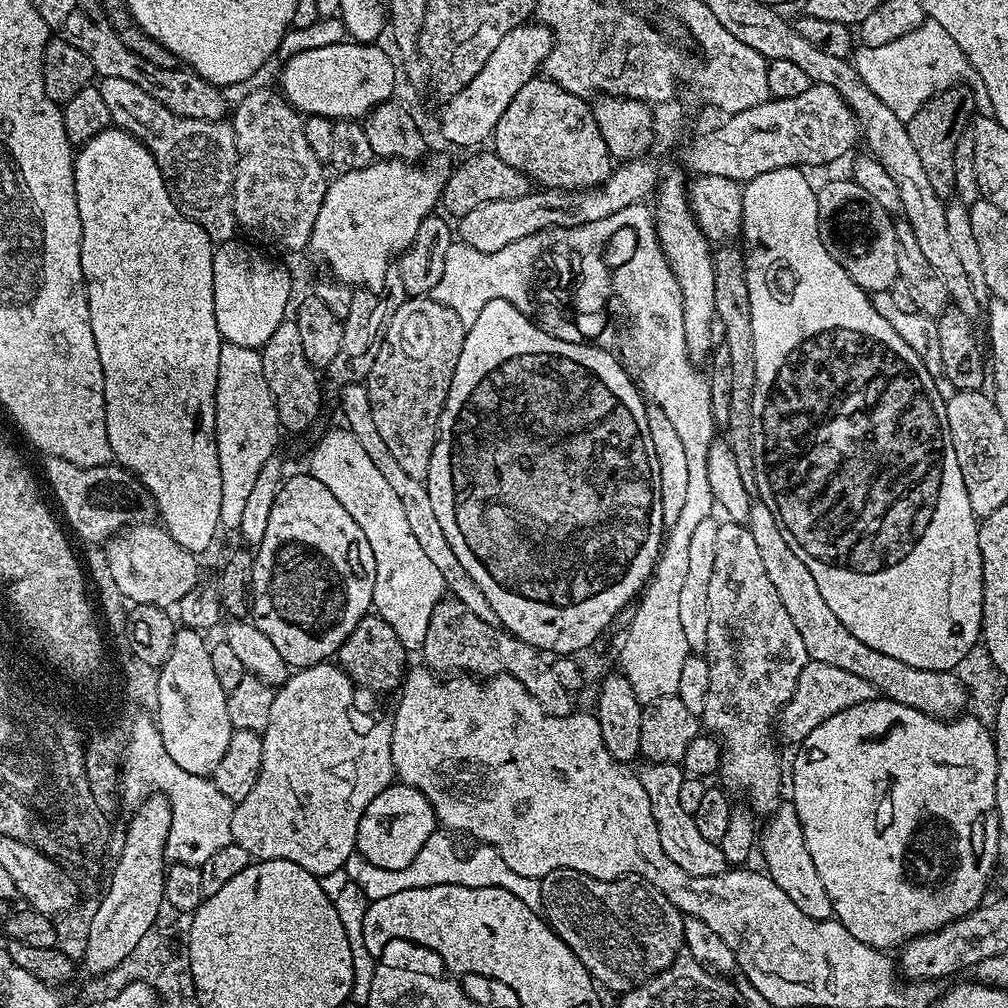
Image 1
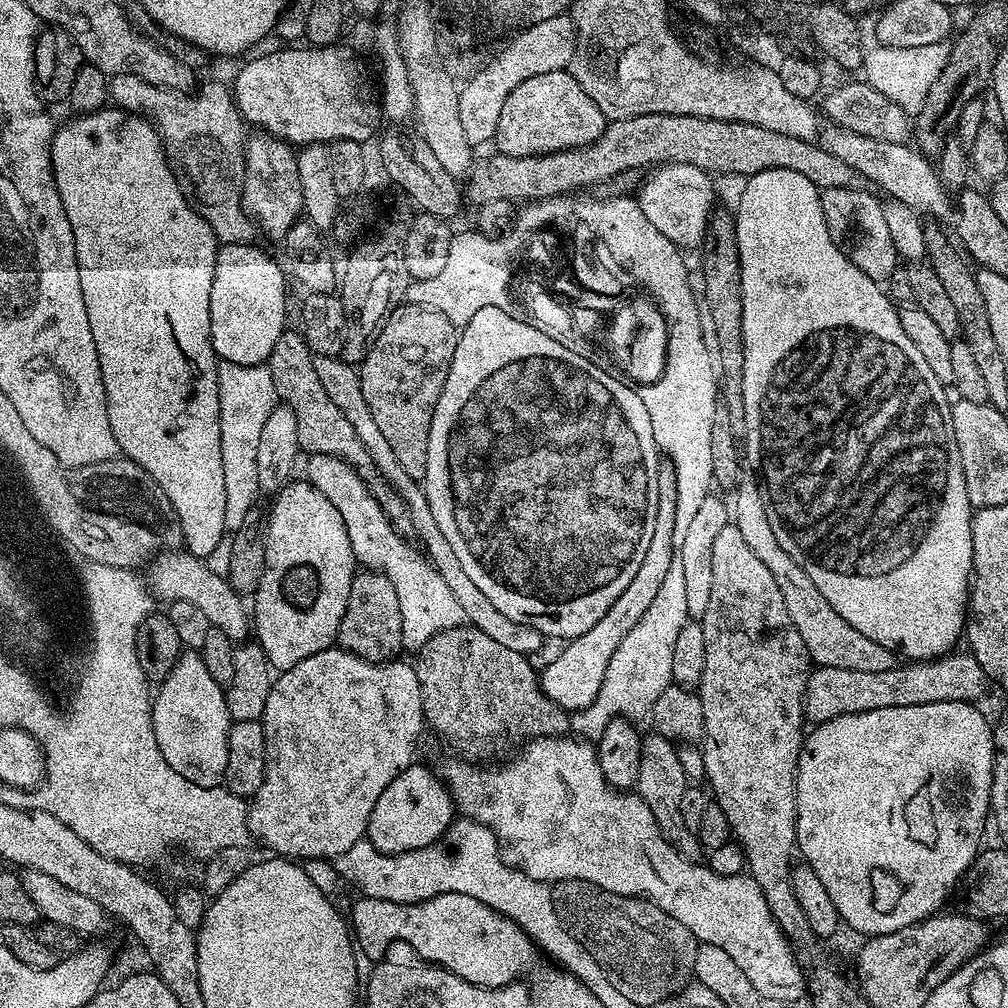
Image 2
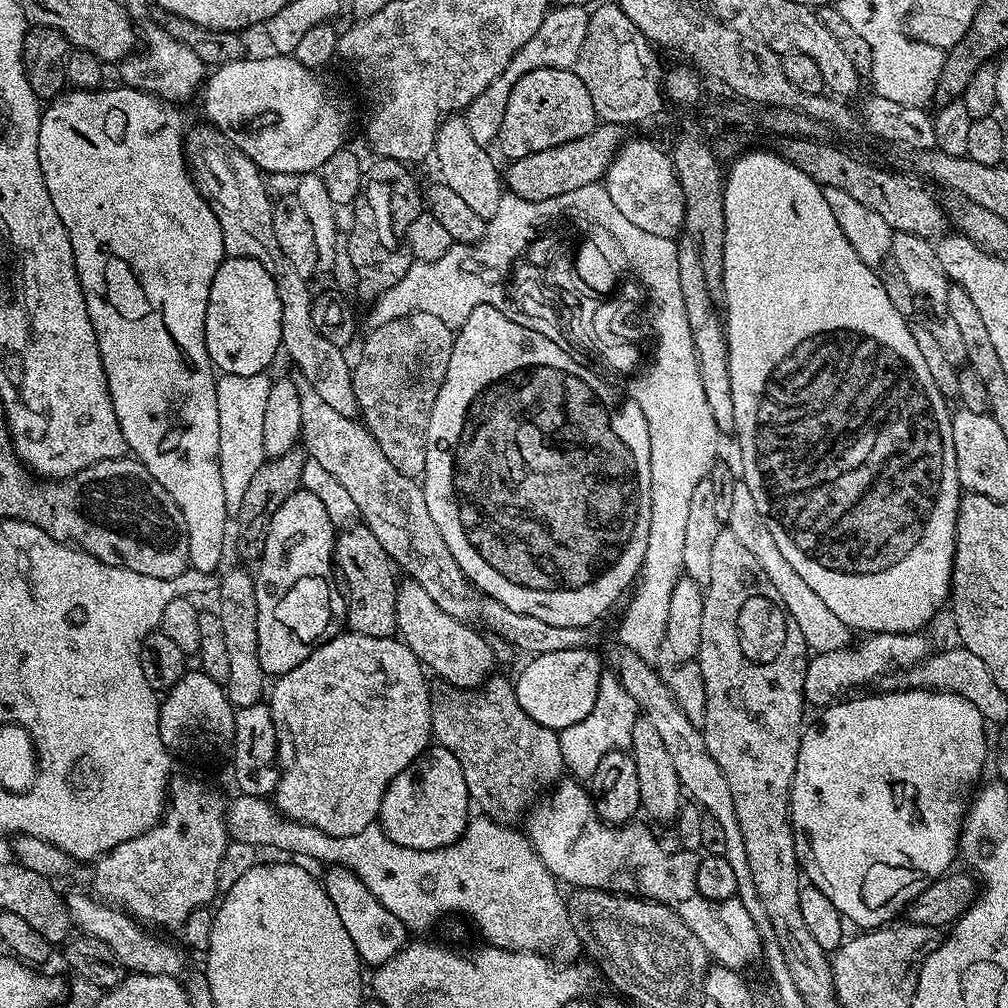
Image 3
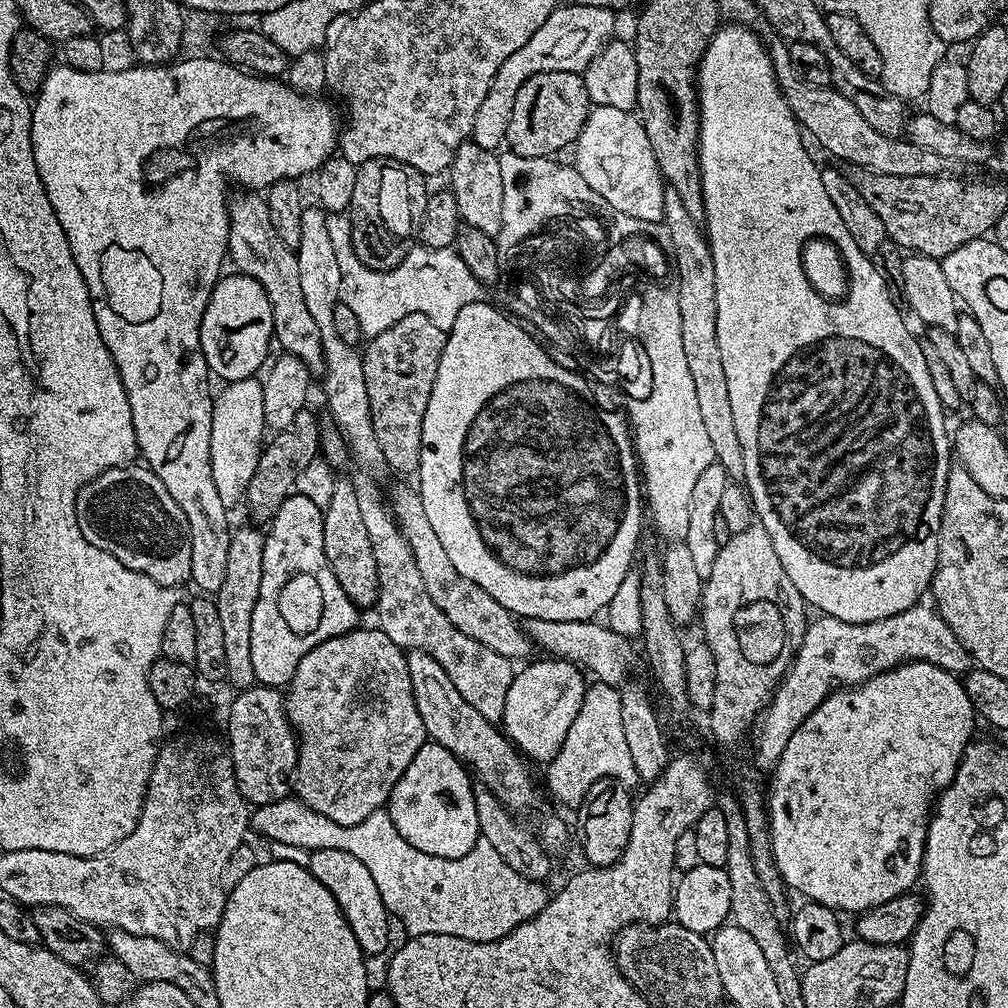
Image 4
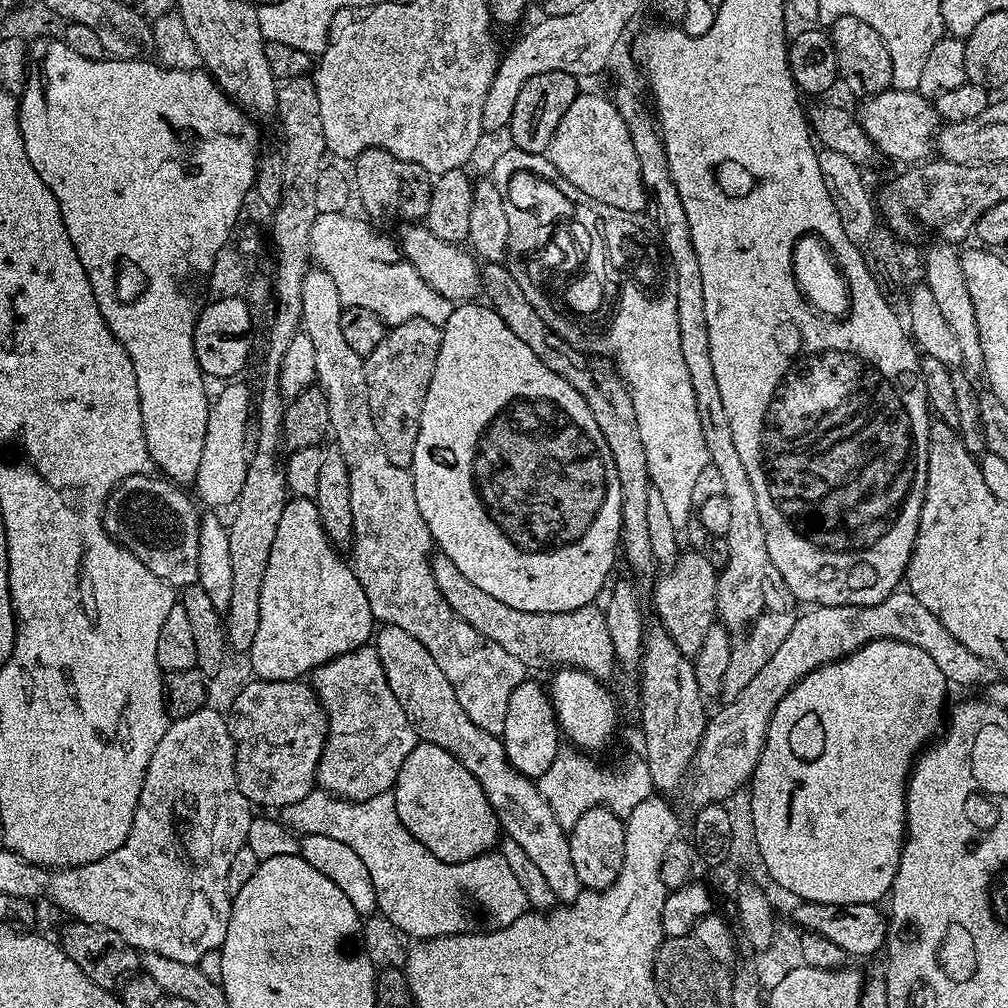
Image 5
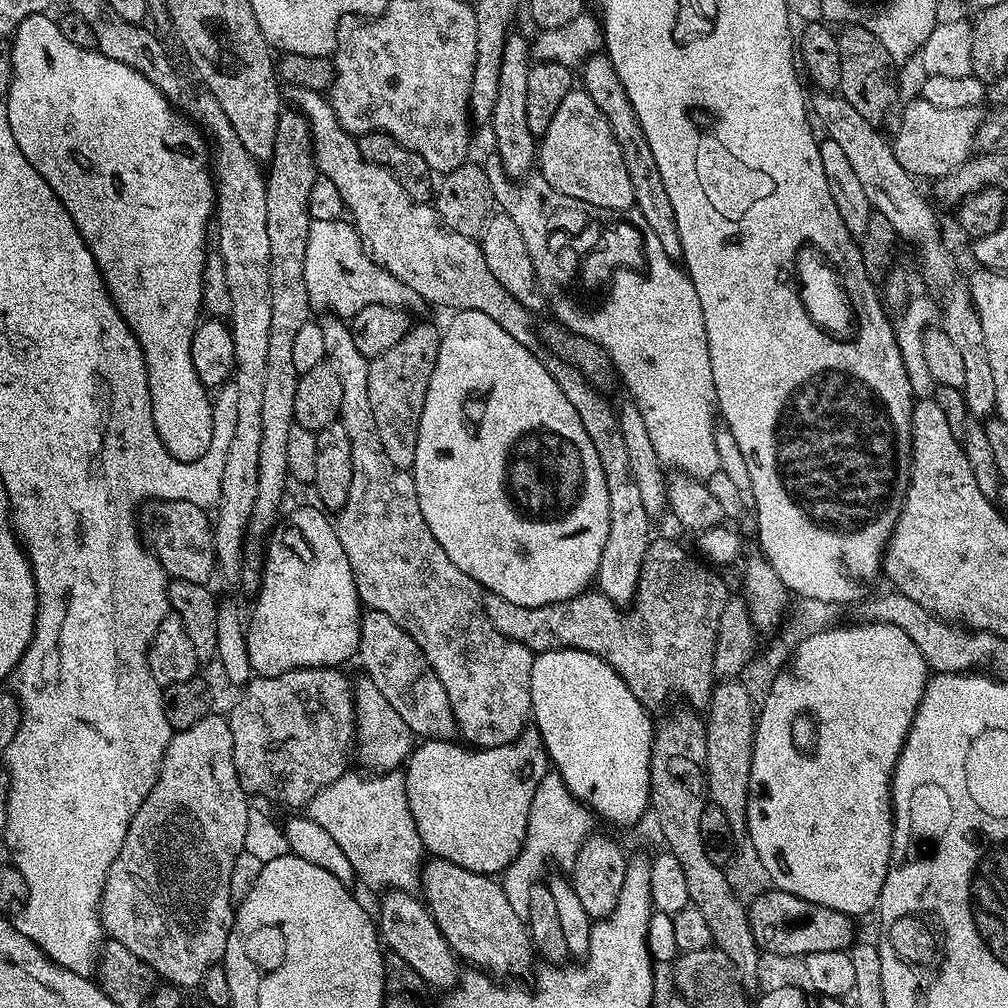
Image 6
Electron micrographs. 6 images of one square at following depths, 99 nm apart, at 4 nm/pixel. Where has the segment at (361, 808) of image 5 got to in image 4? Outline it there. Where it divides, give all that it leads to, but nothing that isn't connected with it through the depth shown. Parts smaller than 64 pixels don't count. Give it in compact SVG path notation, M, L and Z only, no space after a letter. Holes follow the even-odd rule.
M285 798L278 802L261 804L251 813L250 828L253 833L265 836L265 841L286 843L287 846L301 847L306 852L314 850L346 850L346 854L354 854L378 885L378 894L384 903L389 917L396 920L408 931L409 937L422 934L450 934L454 938L466 938L470 942L494 942L506 934L510 934L519 924L534 918L543 910L550 899L550 892L539 880L522 878L518 870L514 870L490 846L490 842L480 839L470 850L470 854L462 854L462 858L434 858L434 854L422 854L422 850L414 850L402 834L390 822L387 810L370 814L370 818L362 818L354 826L338 826L326 814L318 814L318 810L310 810L301 800Z

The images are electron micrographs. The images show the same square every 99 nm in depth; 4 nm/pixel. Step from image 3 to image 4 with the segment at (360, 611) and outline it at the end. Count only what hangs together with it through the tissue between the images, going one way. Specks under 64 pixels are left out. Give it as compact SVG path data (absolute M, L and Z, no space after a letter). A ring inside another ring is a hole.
M337 479L330 506L323 509L322 546L326 550L326 562L334 570L334 578L346 590L357 609L371 609L378 598L378 562L374 562L374 546L370 546L370 534L362 523L362 509L358 506L358 494L351 479Z

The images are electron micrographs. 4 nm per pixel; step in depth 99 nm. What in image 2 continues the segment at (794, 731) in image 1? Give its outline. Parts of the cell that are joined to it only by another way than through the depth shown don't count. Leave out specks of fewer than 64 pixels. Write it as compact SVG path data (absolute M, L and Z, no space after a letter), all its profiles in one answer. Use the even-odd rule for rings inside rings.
M953 650L947 656L938 656L934 660L918 660L904 662L904 665L894 666L890 670L846 670L838 666L822 668L813 667L808 674L808 689L804 691L804 714L813 725L825 724L846 714L858 714L866 710L886 710L894 706L922 706L930 702L969 702L979 701L979 696L990 685L990 677L978 666L971 651Z

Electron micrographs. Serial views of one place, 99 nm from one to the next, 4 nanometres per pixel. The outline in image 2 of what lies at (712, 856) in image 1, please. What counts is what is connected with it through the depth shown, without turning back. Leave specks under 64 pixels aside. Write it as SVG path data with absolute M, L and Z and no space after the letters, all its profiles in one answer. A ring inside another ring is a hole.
M645 735L640 741L642 762L638 766L638 782L635 791L644 799L646 806L650 806L660 831L668 839L668 843L673 848L678 849L686 859L699 861L702 849L697 833L691 832L680 823L679 806L681 805L682 792L688 788L690 781L682 770L682 762L678 762L677 745L673 741L667 740L665 736L651 735Z

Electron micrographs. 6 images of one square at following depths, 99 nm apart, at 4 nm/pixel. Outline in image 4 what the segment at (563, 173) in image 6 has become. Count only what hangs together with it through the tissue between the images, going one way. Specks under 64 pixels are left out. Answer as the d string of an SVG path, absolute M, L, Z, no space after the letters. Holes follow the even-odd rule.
M595 105L578 134L574 151L574 167L578 175L590 190L594 190L594 194L606 198L617 214L655 224L663 221L666 181L654 158L650 138L646 138L644 123L635 111Z

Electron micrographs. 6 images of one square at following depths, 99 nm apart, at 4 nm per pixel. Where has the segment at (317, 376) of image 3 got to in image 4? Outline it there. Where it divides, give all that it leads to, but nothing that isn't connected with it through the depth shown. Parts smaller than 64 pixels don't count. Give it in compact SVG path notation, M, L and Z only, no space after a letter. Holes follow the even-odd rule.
M246 194L250 196L240 196L231 201L228 206L228 221L230 230L228 231L228 254L227 259L237 264L239 271L246 276L252 276L266 290L266 298L270 298L270 310L272 311L272 334L277 345L281 344L283 351L290 356L297 356L312 374L323 373L324 351L322 350L322 336L318 334L318 326L314 323L314 318L310 315L310 309L306 307L306 302L302 298L302 285L298 279L298 262L293 249L278 238L273 224L270 222L270 210L267 199L260 194Z

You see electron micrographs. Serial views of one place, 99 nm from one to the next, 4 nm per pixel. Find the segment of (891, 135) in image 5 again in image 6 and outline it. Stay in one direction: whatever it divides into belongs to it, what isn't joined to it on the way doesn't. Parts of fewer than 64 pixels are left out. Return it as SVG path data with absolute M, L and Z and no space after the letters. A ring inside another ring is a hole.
M913 98L900 116L896 137L891 137L890 140L894 158L898 158L898 162L902 162L902 170L906 170L914 178L939 178L950 174L955 168L972 159L977 147L976 135L984 118L985 113L980 108L942 110L942 106Z

